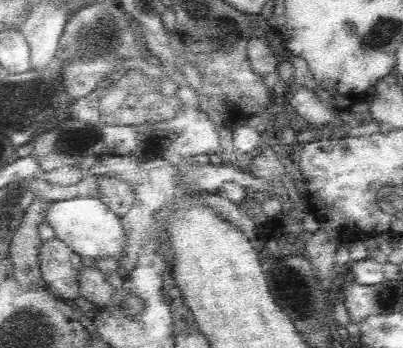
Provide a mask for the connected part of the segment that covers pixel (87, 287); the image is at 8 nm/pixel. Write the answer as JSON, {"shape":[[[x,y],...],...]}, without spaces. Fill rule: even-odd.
{"shape":[[[82,267],[78,273],[78,286],[80,295],[86,297],[96,305],[96,309],[106,307],[113,299],[115,289],[106,281],[106,275],[102,275],[96,267]]]}

